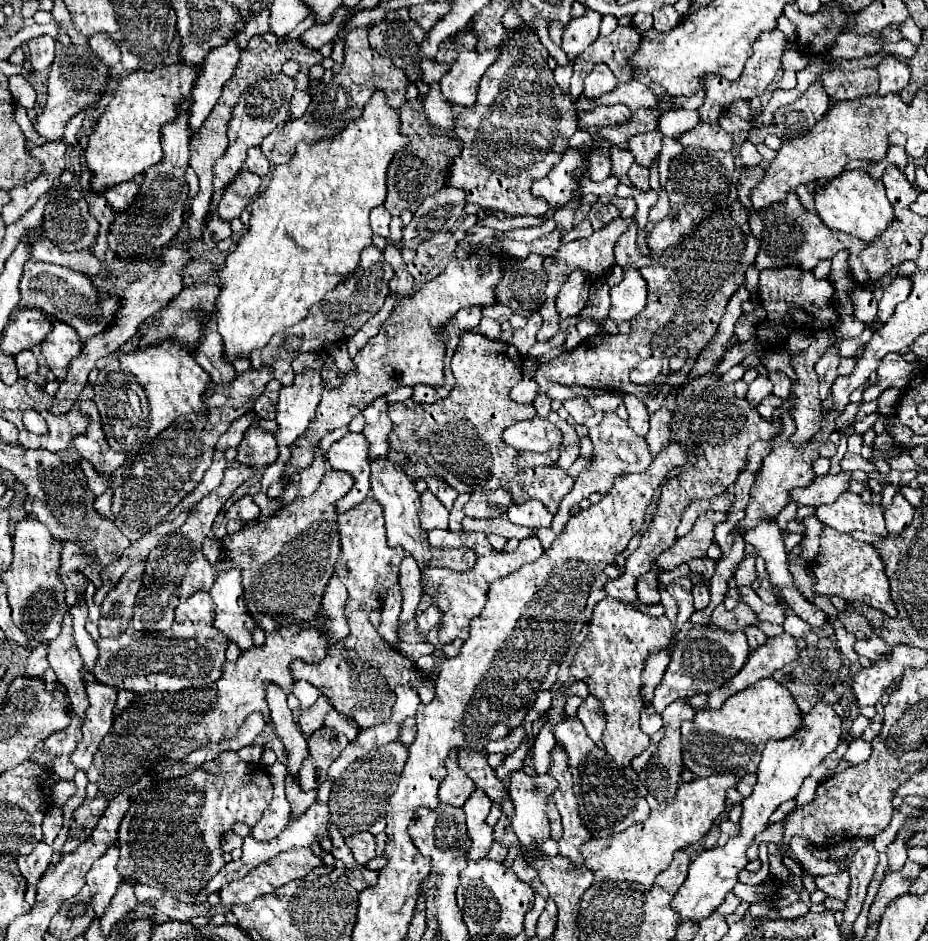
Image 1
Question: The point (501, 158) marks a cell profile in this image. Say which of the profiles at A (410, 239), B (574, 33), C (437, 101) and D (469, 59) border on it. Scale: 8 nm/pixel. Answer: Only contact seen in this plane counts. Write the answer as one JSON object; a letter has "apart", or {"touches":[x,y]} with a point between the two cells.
{"A":{"touches":[459,188]},"B":{"touches":[585,49]},"C":{"touches":[454,122]},"D":{"touches":[500,51]}}

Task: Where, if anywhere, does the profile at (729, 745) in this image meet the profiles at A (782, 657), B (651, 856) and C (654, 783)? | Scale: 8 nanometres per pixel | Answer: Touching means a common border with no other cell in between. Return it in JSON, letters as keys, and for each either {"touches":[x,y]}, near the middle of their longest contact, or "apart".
{"A":{"touches":[736,692]},"B":{"touches":[719,773]},"C":{"touches":[680,738]}}

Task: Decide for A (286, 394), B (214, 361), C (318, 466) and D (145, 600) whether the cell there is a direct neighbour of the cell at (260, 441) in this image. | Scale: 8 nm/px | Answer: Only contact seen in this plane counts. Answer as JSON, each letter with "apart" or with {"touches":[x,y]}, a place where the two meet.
{"A":{"touches":[277,450]},"B":"apart","C":"apart","D":{"touches":[247,466]}}

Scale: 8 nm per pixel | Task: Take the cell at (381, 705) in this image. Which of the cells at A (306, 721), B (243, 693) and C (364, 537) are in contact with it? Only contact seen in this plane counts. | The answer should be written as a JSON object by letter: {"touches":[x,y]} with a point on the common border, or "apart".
{"A":{"touches":[327,700]},"B":{"touches":[324,654]},"C":{"touches":[358,610]}}

